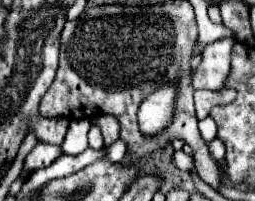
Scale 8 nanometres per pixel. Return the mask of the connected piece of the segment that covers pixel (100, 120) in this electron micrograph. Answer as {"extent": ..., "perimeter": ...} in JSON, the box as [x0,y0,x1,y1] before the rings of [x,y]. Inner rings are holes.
{"extent":[91,114,119,144],"perimeter":[[[99,114],[91,120],[91,124],[99,126],[101,128],[101,134],[105,138],[105,144],[113,144],[117,138],[119,138],[119,122],[117,118],[113,118],[111,114]]]}

